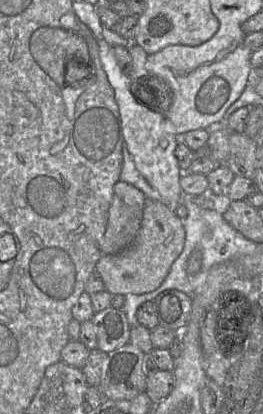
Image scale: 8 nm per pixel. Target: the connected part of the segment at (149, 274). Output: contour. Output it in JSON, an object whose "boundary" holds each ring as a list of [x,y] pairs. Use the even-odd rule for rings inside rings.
{"boundary":[[[145,200],[143,218],[134,242],[113,255],[102,255],[95,270],[111,295],[145,294],[157,289],[168,275],[185,243],[183,219],[160,200]]]}

